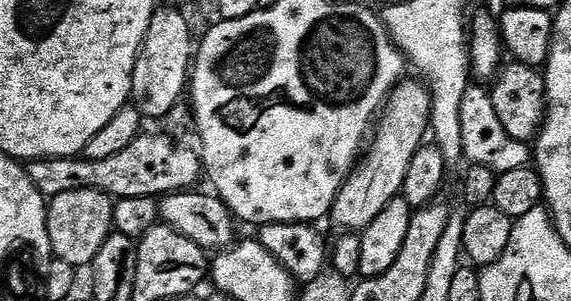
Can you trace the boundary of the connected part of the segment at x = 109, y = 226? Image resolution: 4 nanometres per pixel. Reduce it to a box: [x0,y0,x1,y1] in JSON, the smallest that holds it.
[47,190,113,268]

